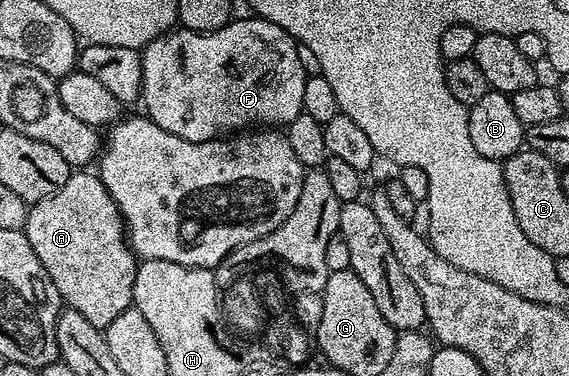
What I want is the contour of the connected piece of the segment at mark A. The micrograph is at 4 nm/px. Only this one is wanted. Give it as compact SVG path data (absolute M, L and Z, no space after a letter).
M76 170L66 178L66 186L50 198L42 198L37 204L31 205L24 223L23 232L34 246L34 254L38 254L38 262L46 266L46 274L50 274L54 286L58 286L61 301L67 307L78 310L89 322L94 322L98 329L105 329L118 318L118 314L127 312L133 307L134 278L138 267L137 253L128 243L124 219L120 217L114 198L100 181L99 175L92 170Z

